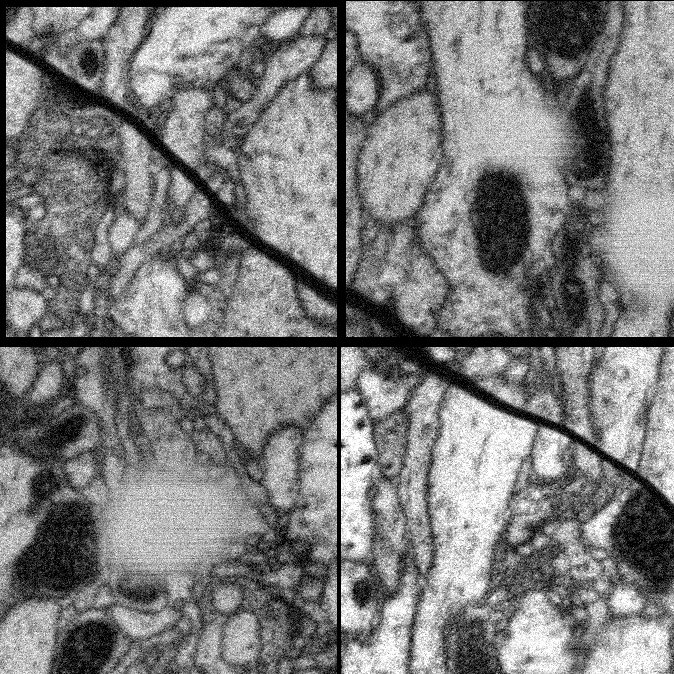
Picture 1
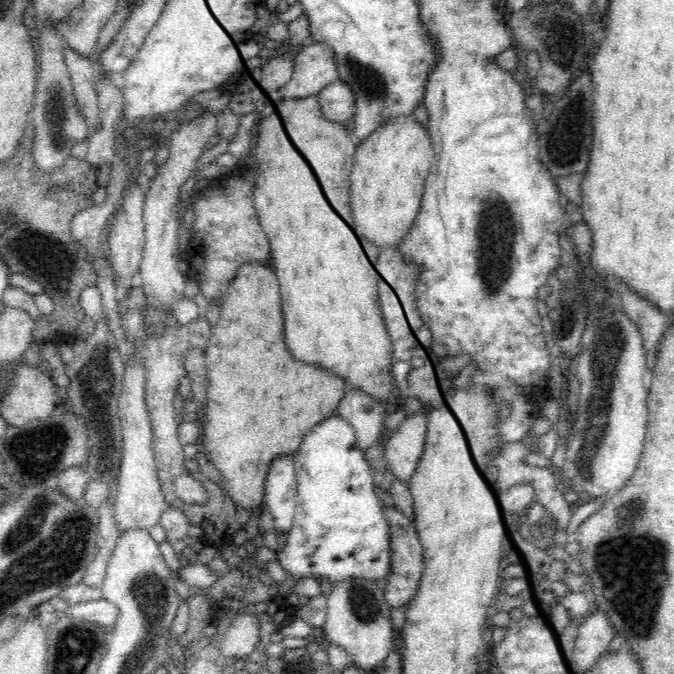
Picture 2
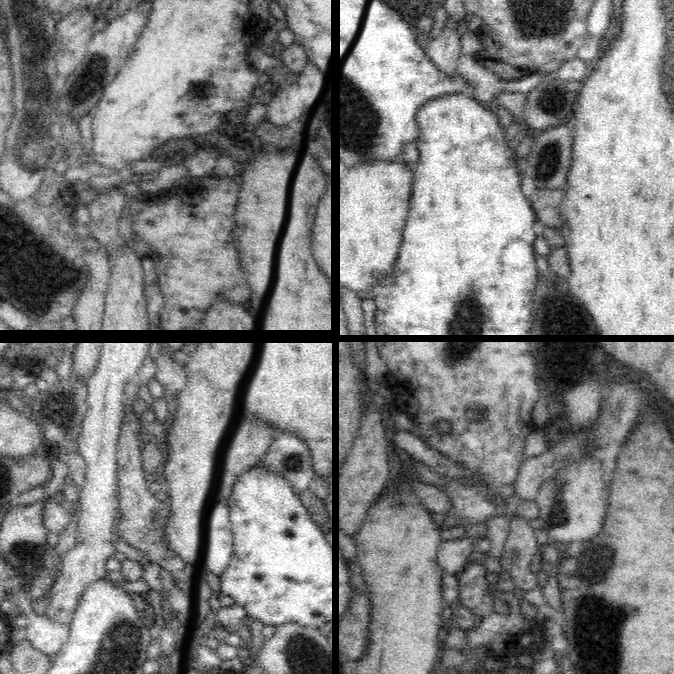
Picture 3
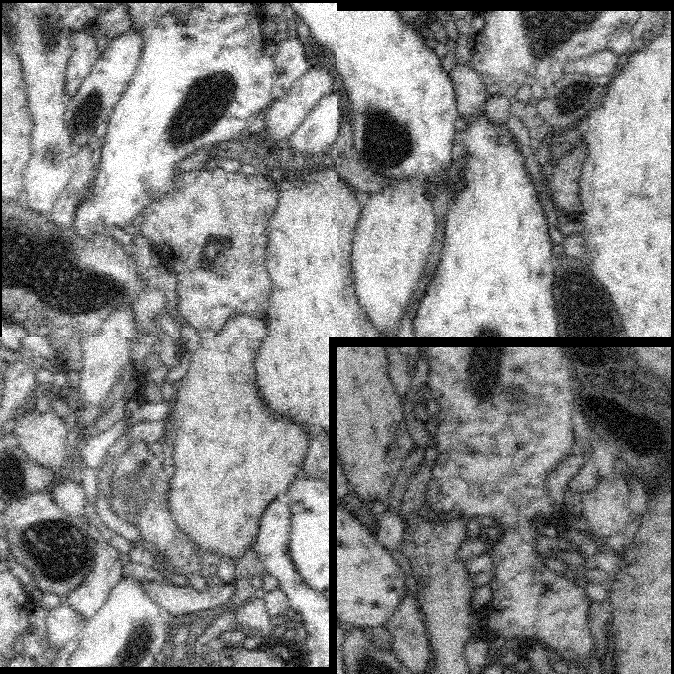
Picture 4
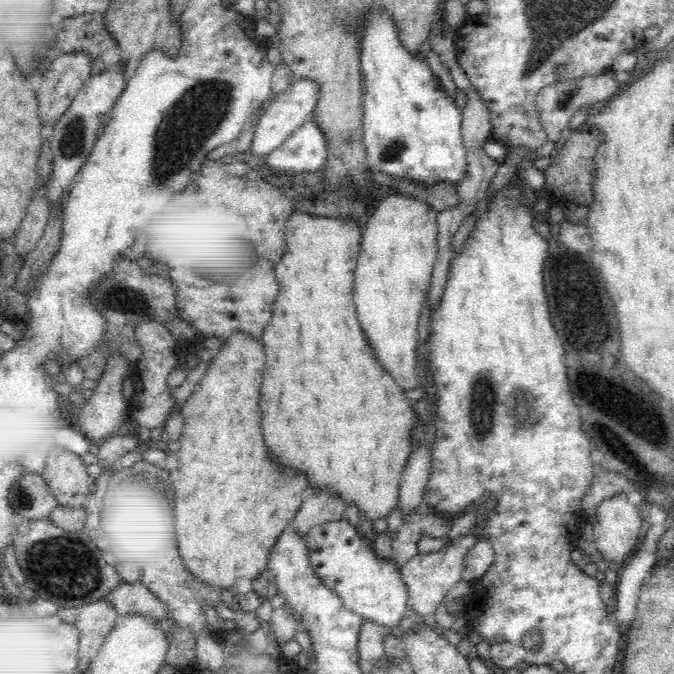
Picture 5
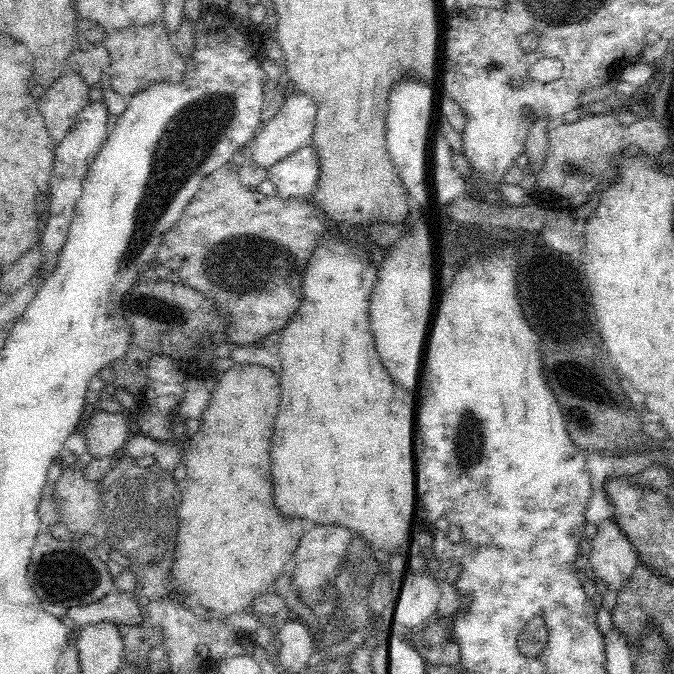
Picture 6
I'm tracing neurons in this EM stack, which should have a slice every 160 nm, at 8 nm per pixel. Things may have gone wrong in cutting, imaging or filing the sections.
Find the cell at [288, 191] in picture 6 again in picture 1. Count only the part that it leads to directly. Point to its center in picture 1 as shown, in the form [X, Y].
[359, 93]

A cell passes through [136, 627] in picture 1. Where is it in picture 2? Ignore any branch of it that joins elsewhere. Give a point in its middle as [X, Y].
[99, 610]

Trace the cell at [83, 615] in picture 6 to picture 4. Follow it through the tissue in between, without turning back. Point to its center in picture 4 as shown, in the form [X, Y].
[175, 600]

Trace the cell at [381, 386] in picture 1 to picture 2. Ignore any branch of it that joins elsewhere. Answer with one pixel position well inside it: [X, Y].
[364, 414]

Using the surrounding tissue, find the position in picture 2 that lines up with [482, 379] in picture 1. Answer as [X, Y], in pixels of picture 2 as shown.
[482, 358]

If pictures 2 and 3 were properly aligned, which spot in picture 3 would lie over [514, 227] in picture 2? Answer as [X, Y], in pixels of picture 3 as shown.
[496, 246]

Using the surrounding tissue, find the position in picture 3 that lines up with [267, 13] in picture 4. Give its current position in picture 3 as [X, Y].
[256, 22]

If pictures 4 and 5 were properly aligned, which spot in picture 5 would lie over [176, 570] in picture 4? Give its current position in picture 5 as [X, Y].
[184, 578]

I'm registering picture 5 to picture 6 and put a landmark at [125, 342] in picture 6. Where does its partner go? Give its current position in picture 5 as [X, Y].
[117, 342]

